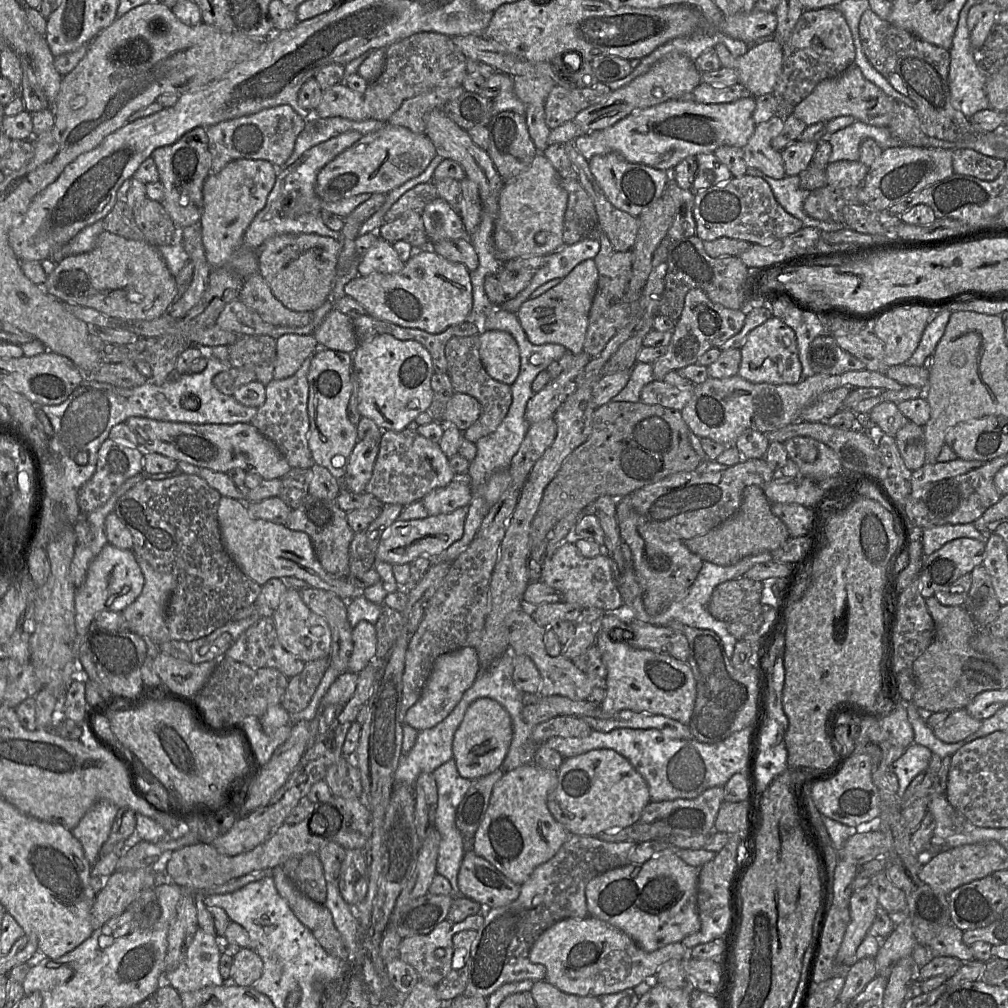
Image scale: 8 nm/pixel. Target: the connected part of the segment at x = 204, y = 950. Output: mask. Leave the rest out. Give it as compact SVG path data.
M198 928L179 966L163 976L163 982L179 994L207 986L222 986L219 972L221 944L217 938Z

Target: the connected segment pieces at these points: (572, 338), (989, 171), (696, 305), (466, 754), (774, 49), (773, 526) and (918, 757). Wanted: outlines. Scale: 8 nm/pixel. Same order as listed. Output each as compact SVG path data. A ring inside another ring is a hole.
M590 259L578 264L555 287L525 301L516 315L528 340L534 345L559 344L573 355L582 352L597 284L598 270L594 260Z
M971 148L953 150L952 167L955 174L992 181L1004 169L1005 164L1003 159L986 156Z
M701 289L690 290L684 302L680 318L675 322L667 352L652 363L655 380L663 380L670 371L678 371L692 364L709 349L719 348L728 339L739 333L745 323L746 312L726 308L712 302Z
M479 698L467 709L455 732L452 744L453 760L461 777L475 780L500 769L513 738L513 725L508 712L495 700Z
M770 38L762 43L750 45L747 53L740 57L733 56L721 43L718 43L713 49L718 55L722 67L736 70L739 75L739 83L744 85L753 97L773 93L781 74L783 60L783 47L775 39Z
M750 485L744 489L742 504L731 518L707 534L688 539L684 543L703 561L719 566L730 566L745 557L762 552L773 552L781 547L790 535L785 524L771 512L770 506L764 490L756 485Z
M914 742L890 765L889 770L892 770L898 778L899 788L896 793L898 797L905 793L911 781L919 773L927 769L931 756L930 749Z

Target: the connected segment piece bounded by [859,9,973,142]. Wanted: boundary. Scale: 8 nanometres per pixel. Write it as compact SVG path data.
M867 9L859 22L863 51L872 66L893 88L916 103L921 130L930 137L956 142L972 139L969 118L953 107L949 87L950 53L948 50L919 39L910 32L882 20Z

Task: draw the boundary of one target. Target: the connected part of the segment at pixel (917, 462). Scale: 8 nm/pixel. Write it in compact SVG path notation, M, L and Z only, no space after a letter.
M909 421L895 435L896 445L910 471L926 464L925 436L923 427Z

